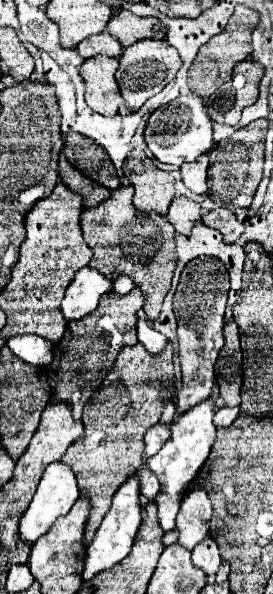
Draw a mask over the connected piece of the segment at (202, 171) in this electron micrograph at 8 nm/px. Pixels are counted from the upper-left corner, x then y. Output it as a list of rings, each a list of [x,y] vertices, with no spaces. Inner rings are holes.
[[[206,155],[198,157],[198,159],[192,161],[192,163],[184,163],[184,165],[180,167],[184,185],[186,185],[190,191],[198,193],[198,195],[206,193],[206,189],[208,189],[208,187],[206,187],[206,169],[208,169],[208,157],[206,157]]]

